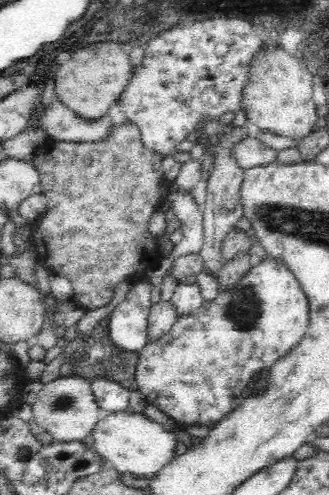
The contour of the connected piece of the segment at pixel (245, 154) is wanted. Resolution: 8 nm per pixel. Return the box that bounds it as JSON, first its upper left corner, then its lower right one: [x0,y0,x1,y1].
[228,136,277,170]

